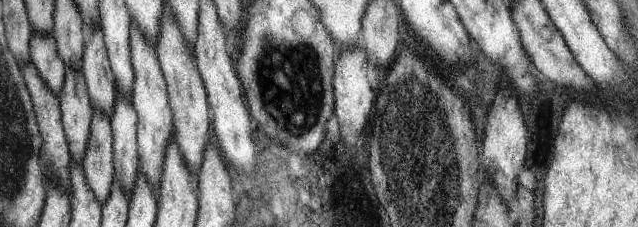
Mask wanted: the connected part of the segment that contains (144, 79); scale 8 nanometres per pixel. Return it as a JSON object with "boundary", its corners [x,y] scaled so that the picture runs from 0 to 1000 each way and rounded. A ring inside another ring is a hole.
{"boundary":[[[204,101],[204,216],[210,300],[210,374],[207,374],[207,471],[215,515],[215,621],[218,753],[229,797],[243,828],[248,859],[254,762],[259,736],[260,648],[265,648],[271,586],[271,480],[265,454],[265,388],[260,374],[246,225],[229,189],[229,154],[216,128],[213,101]]]}

